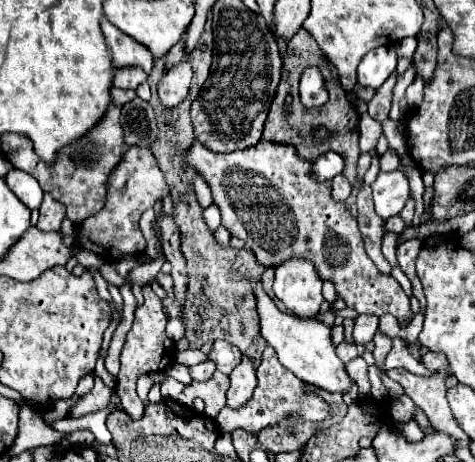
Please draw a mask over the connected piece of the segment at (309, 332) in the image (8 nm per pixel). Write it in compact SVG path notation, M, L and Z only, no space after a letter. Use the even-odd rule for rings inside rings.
M261 283L255 285L257 295L257 311L261 317L261 335L265 341L277 351L279 361L291 369L301 381L315 385L319 389L325 389L329 393L349 393L349 389L355 385L351 375L347 373L345 363L339 359L335 351L335 343L331 343L331 330L333 326L325 325L317 319L313 321L299 321L297 317L289 313L281 313L273 299L261 289Z

